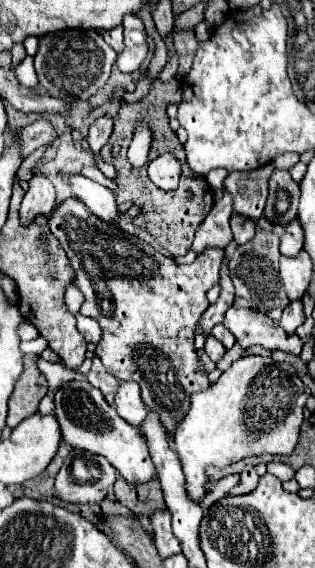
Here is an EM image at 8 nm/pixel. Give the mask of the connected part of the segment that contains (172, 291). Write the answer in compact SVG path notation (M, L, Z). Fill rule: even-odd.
M65 198L55 206L55 210L49 214L49 228L61 242L75 270L73 282L85 298L79 312L95 318L101 326L97 356L109 374L119 380L133 380L141 386L141 398L145 406L159 416L169 438L173 438L177 420L181 420L181 416L185 416L189 410L189 396L209 386L207 370L203 368L193 342L195 326L209 306L205 292L219 280L219 264L225 256L223 250L207 248L193 264L177 266L169 256L163 256L147 242L93 216L93 212L89 212L89 208L85 208L85 204L81 204L77 198Z

